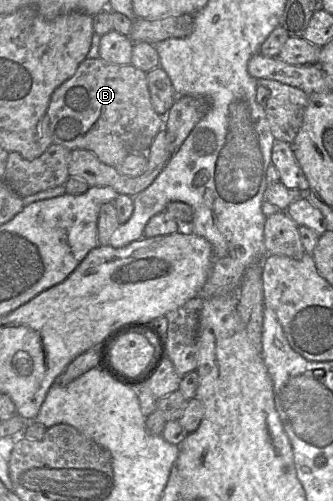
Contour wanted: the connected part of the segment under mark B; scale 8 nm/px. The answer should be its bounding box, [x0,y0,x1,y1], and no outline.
[48,58,164,167]

